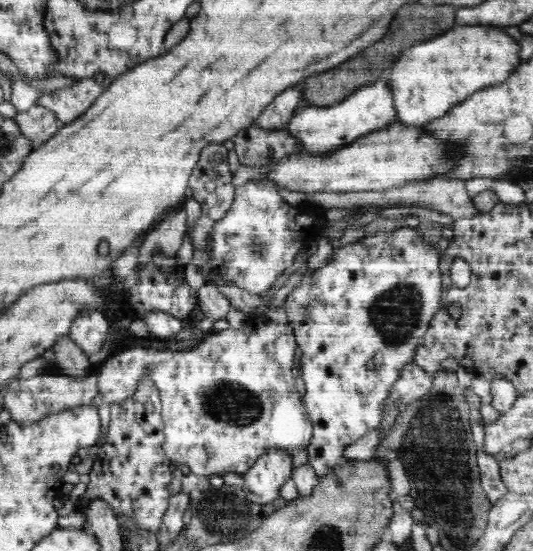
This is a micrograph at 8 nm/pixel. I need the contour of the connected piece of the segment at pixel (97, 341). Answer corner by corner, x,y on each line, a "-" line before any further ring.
87,311
81,313
72,327
69,328
70,338
87,354
97,353
105,343
107,329
111,326
112,320
104,313
98,311

